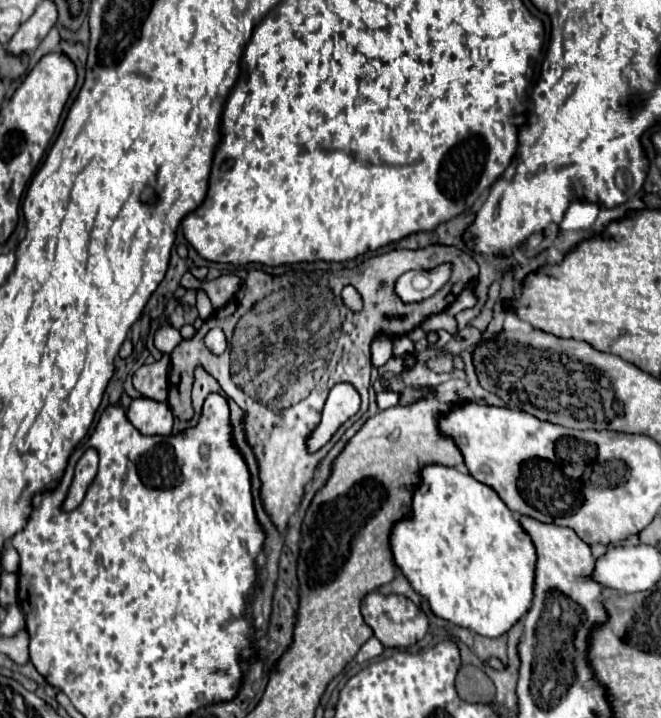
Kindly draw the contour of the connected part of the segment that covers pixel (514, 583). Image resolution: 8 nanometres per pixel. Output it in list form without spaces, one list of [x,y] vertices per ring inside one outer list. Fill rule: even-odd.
[[[428,465],[422,469],[422,483],[412,499],[412,517],[392,529],[392,553],[412,589],[428,599],[438,617],[478,635],[500,637],[508,633],[532,607],[536,549],[530,535],[494,489],[454,467]]]

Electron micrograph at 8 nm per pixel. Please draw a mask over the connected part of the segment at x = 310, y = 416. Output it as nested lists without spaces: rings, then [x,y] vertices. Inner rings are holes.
[[[432,245],[420,251],[400,249],[386,255],[370,257],[370,261],[358,265],[354,273],[326,271],[314,275],[314,271],[300,269],[290,271],[282,277],[270,277],[262,271],[250,271],[248,279],[242,283],[242,289],[234,295],[234,299],[226,307],[218,309],[210,319],[206,319],[206,323],[196,331],[192,339],[180,341],[180,345],[170,353],[168,405],[172,413],[182,421],[188,421],[194,415],[190,403],[190,387],[194,369],[198,365],[202,365],[204,371],[208,371],[220,383],[224,393],[232,397],[246,415],[246,435],[260,463],[262,501],[272,521],[278,525],[280,531],[284,531],[288,517],[298,509],[304,487],[314,477],[318,463],[342,435],[340,429],[340,433],[336,433],[332,441],[320,451],[308,451],[306,441],[310,433],[320,425],[330,387],[338,381],[352,383],[362,397],[364,415],[368,411],[370,373],[374,369],[370,361],[372,341],[378,335],[396,339],[410,333],[414,327],[420,327],[430,315],[442,313],[448,305],[452,305],[458,293],[462,293],[462,289],[476,275],[478,263],[470,253],[440,245]],[[442,263],[452,265],[452,275],[436,295],[412,305],[404,305],[402,301],[398,301],[398,297],[394,295],[394,281],[402,273],[410,269],[430,271]],[[346,285],[354,285],[354,289],[360,293],[364,301],[362,311],[356,313],[344,305],[340,291]],[[210,327],[222,327],[228,339],[232,339],[232,349],[224,353],[230,355],[226,373],[220,371],[220,357],[210,353],[204,345],[204,335]]]

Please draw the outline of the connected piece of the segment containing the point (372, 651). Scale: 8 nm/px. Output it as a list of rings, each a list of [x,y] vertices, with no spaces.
[[[372,637],[370,641],[366,641],[366,643],[360,647],[360,651],[358,651],[358,655],[356,655],[356,661],[362,665],[362,663],[378,657],[382,651],[384,651],[384,647],[380,645],[380,641],[378,641],[376,637]]]

